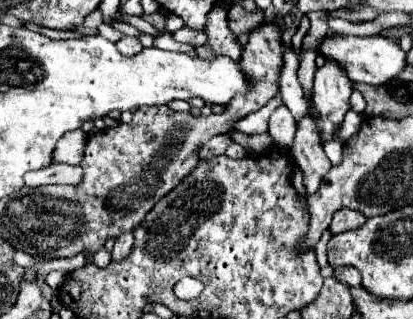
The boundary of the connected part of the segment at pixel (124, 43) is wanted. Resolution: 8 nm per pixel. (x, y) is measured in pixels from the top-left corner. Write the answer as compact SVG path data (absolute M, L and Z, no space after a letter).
M123 36L115 46L117 46L117 50L121 54L127 54L127 56L133 56L133 54L137 54L137 52L143 50L139 38L135 38L135 36Z

